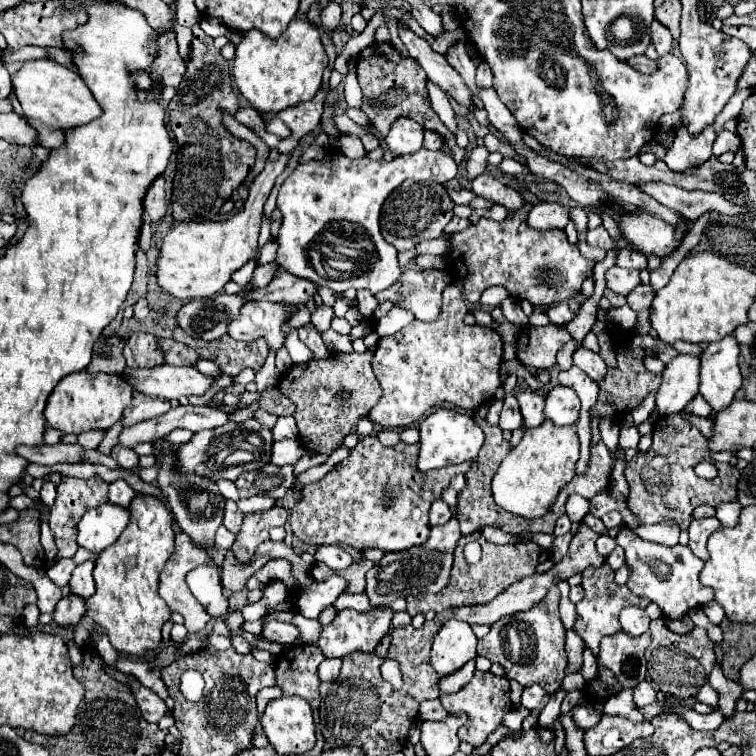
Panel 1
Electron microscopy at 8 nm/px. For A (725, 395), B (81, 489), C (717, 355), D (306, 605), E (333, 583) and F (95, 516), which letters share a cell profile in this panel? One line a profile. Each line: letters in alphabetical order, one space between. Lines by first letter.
A C
B
D E
F

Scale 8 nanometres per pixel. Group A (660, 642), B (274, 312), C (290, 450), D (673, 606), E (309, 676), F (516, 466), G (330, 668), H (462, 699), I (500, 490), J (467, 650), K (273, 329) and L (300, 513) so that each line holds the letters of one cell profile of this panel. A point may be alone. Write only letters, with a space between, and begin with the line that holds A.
A
B K
C
D
E
F I
G
H
J
L

